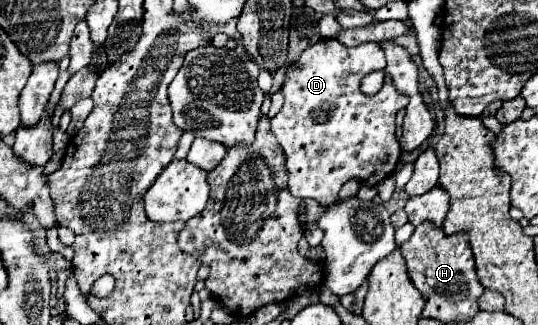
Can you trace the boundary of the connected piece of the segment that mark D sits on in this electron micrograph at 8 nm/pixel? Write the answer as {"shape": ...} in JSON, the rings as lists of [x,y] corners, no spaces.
{"shape":[[[326,38],[304,50],[298,62],[286,68],[286,78],[282,84],[284,108],[278,116],[270,120],[270,130],[286,154],[288,188],[294,196],[314,198],[318,204],[330,206],[338,200],[338,192],[348,180],[358,180],[366,186],[376,186],[396,170],[402,154],[400,142],[396,138],[396,114],[406,108],[410,100],[406,94],[398,94],[390,74],[376,96],[364,96],[360,92],[362,78],[370,72],[384,68],[386,60],[378,44],[360,44],[348,48],[338,40]]]}

